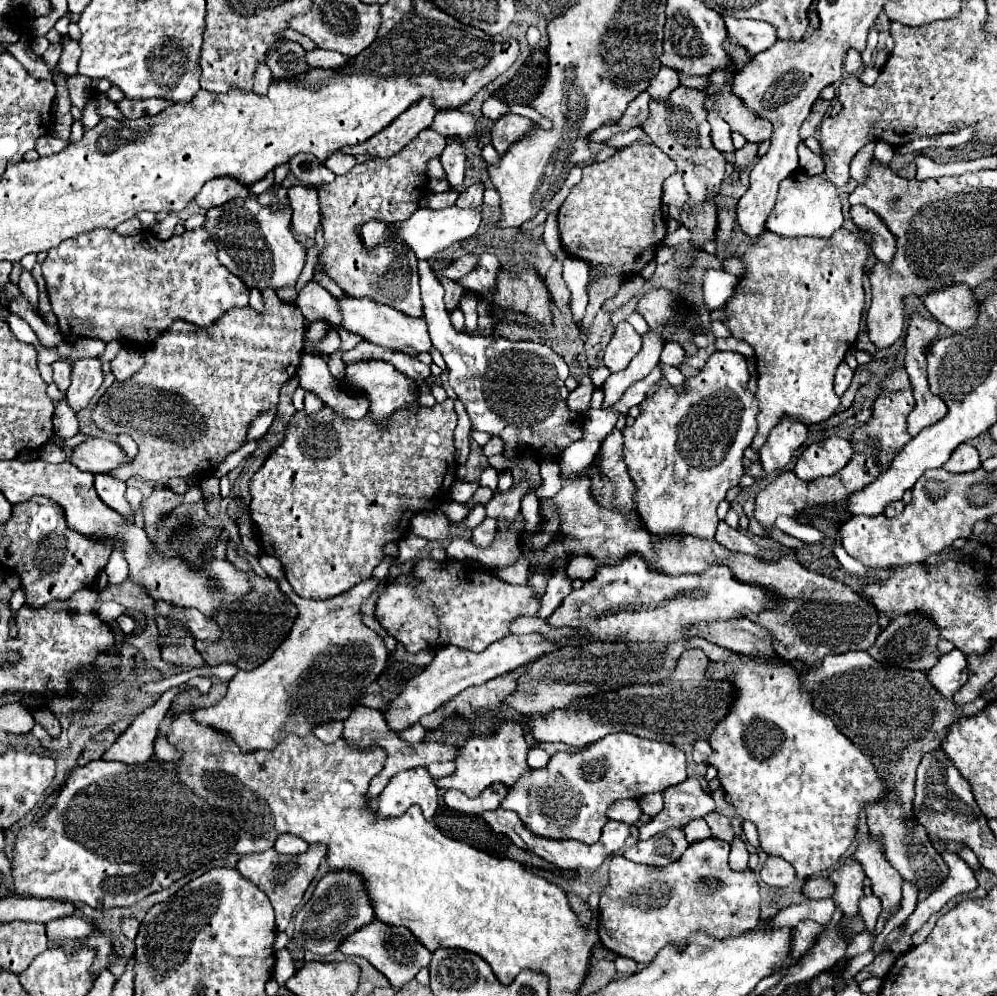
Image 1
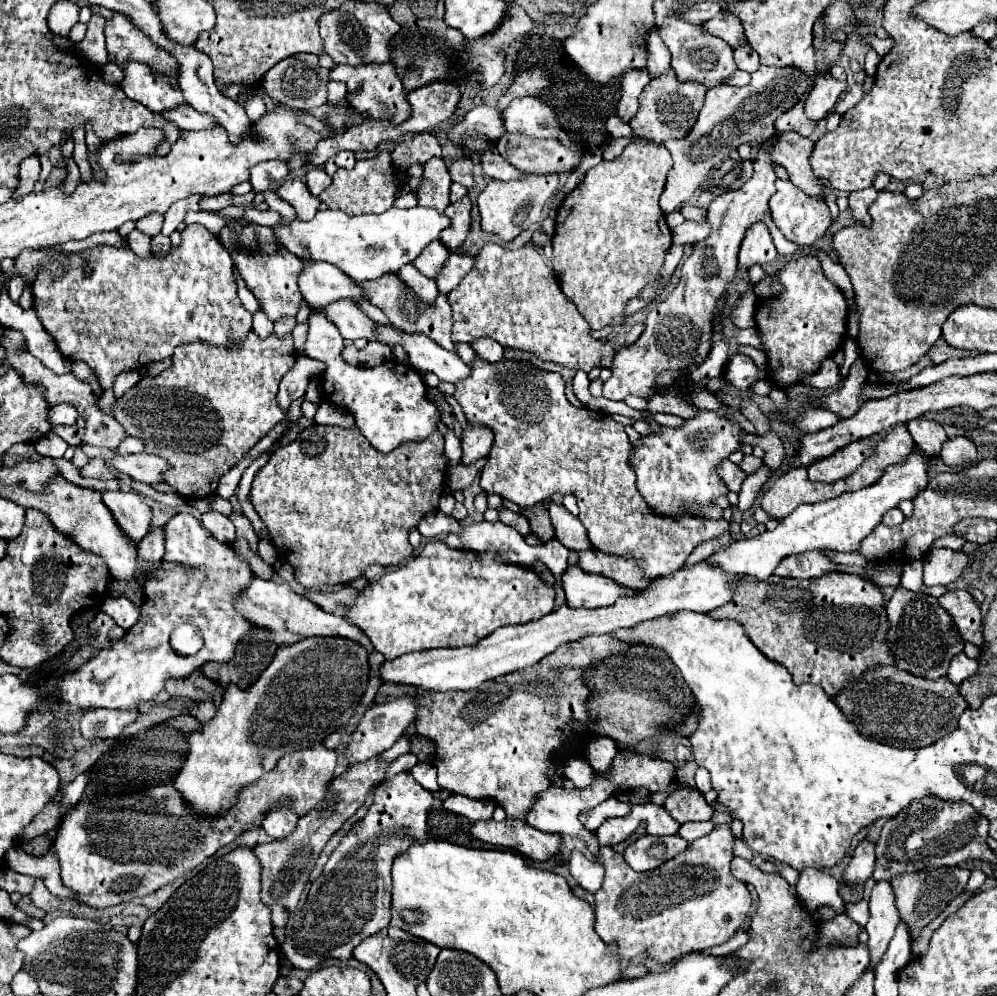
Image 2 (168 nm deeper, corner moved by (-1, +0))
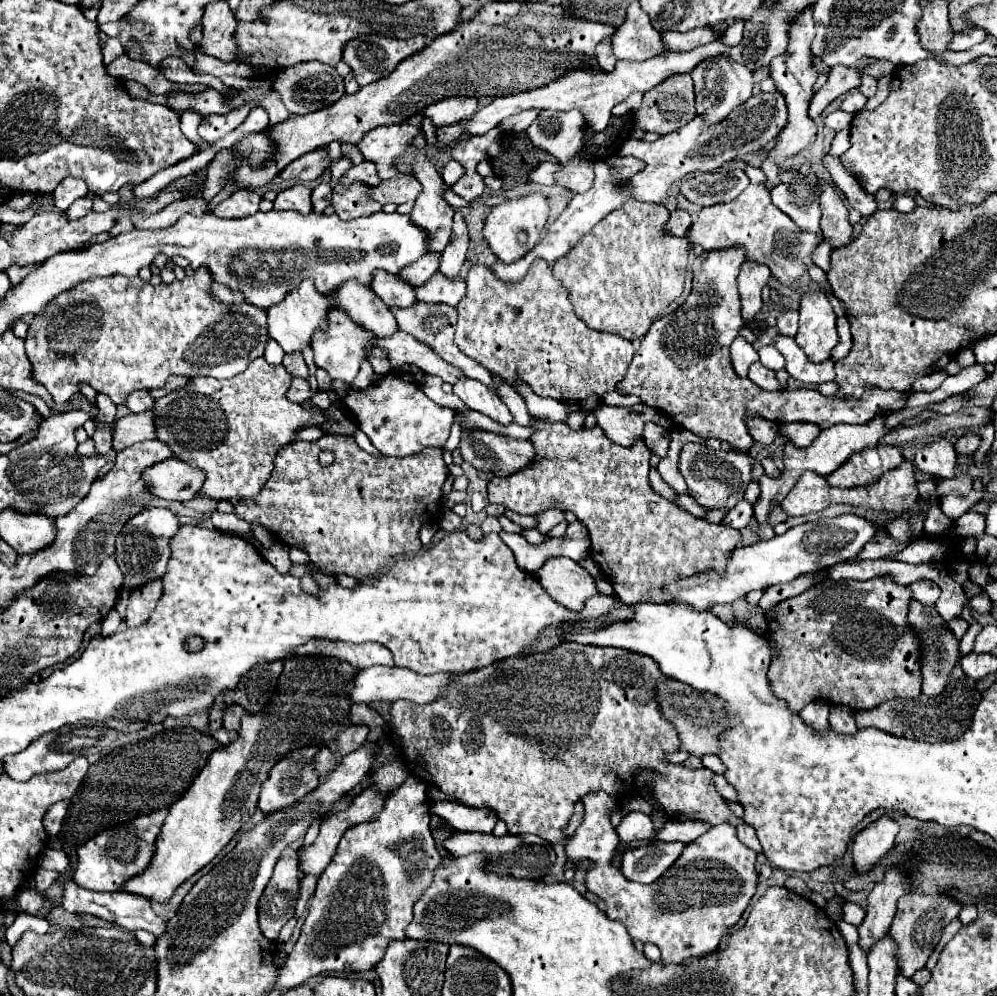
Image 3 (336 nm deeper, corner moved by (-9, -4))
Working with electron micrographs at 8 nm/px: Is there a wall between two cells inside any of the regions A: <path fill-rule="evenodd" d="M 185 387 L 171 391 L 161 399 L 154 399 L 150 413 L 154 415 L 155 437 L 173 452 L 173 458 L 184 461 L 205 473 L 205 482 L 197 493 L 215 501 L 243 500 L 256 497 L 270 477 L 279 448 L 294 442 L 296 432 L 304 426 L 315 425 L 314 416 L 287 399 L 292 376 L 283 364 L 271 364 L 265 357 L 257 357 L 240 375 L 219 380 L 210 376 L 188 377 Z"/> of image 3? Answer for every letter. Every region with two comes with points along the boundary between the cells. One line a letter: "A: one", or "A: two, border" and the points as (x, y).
A: one

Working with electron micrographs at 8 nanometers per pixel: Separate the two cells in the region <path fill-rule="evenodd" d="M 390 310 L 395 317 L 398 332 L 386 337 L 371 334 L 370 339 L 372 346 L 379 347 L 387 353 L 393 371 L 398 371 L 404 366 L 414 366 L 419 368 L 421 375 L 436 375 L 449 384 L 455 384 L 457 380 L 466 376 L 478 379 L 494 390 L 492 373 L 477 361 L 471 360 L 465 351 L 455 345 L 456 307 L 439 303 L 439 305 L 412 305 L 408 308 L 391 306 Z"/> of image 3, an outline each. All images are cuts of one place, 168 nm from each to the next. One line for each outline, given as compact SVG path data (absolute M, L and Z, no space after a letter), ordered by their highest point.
M439 303L439 305L412 305L412 307L408 308L391 306L390 310L395 317L398 331L404 331L408 335L412 335L417 341L421 341L421 343L427 345L441 359L447 361L447 364L460 369L460 372L464 373L464 376L478 379L478 381L484 382L487 387L494 390L492 373L486 367L477 363L477 361L471 360L465 351L458 349L457 345L455 345L456 307L447 305L447 303Z
M404 331L386 337L371 334L370 339L372 346L379 347L387 353L393 371L398 371L404 366L414 366L419 368L421 375L436 375L449 384L455 384L464 376L460 369L447 364L447 361L436 355L427 345Z

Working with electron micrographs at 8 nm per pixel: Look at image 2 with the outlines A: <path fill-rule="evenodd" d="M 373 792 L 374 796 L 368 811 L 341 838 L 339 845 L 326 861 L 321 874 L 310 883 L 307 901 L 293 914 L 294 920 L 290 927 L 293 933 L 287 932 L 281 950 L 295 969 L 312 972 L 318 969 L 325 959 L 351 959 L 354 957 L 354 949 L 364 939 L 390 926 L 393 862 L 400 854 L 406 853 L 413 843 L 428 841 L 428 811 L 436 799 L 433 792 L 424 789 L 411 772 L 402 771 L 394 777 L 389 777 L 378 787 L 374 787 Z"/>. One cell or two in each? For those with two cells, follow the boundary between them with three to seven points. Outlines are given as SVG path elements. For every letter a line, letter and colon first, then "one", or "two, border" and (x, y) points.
A: one

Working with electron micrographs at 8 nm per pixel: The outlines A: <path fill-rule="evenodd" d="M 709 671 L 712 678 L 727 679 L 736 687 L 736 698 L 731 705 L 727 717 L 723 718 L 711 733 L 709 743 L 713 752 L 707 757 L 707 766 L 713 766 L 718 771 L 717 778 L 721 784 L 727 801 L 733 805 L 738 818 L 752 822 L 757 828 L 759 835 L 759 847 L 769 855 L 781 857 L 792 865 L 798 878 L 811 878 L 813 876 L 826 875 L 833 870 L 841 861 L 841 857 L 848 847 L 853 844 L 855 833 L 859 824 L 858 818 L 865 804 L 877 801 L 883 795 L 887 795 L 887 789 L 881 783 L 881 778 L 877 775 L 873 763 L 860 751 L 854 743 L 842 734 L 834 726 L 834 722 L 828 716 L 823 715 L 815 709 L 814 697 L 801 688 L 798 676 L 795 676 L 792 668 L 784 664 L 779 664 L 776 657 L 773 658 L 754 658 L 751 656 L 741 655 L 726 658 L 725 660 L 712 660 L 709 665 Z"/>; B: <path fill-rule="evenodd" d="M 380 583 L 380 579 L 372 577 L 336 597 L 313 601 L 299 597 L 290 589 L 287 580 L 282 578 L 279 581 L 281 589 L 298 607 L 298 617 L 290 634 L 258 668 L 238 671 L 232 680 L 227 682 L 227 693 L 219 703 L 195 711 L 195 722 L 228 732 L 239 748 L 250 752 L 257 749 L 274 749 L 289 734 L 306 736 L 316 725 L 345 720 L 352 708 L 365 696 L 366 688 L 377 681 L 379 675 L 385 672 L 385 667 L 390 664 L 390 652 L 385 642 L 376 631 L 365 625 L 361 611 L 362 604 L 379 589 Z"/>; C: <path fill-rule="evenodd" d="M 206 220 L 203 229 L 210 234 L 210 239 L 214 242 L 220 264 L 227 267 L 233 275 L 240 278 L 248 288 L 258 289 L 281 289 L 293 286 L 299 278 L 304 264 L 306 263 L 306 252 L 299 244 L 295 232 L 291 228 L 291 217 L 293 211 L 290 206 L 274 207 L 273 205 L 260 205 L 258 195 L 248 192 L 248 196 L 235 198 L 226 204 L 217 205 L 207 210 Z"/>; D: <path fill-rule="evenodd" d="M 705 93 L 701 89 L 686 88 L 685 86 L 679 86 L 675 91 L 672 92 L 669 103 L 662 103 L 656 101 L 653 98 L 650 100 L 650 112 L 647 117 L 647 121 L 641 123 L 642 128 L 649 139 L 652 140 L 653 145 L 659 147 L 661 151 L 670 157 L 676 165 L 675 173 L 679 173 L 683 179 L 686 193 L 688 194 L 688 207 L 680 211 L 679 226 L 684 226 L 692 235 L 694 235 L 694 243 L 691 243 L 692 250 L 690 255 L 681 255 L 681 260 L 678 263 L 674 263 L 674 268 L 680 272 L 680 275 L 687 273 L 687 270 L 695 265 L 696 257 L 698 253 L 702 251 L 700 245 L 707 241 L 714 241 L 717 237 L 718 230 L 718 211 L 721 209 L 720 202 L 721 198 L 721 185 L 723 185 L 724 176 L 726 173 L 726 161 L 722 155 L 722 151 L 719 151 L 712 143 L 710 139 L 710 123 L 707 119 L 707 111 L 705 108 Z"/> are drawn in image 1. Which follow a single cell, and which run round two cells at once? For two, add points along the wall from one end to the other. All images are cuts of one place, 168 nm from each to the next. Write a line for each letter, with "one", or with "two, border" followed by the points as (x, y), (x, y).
A: one
B: one
C: one
D: one

